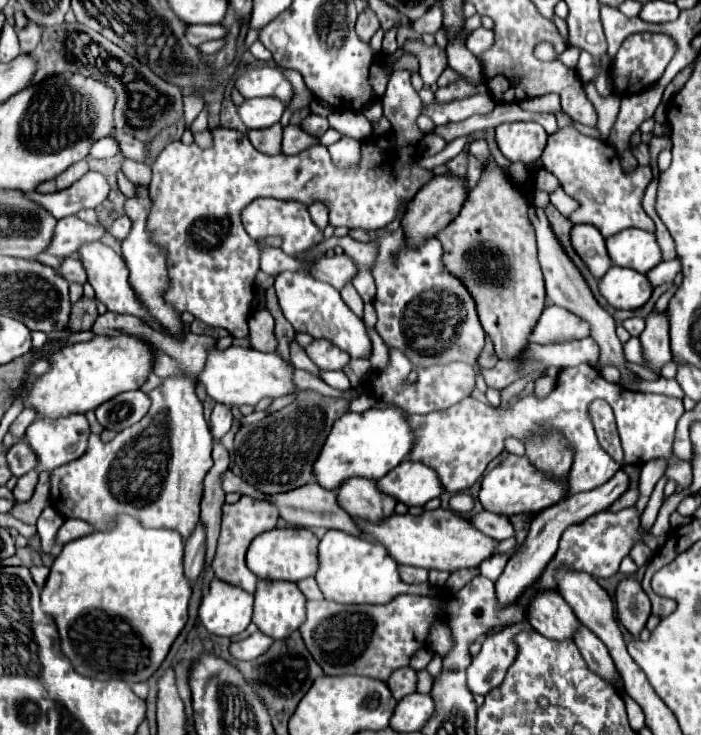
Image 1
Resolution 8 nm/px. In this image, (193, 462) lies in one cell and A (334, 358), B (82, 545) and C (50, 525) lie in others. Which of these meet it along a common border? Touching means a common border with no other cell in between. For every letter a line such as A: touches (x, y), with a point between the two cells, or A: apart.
A: apart
B: touches (140, 524)
C: touches (58, 511)

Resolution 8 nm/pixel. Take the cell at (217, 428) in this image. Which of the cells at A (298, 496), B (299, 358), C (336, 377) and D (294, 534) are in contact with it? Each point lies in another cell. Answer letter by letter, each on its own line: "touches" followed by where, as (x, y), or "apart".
A: apart
B: apart
C: apart
D: apart

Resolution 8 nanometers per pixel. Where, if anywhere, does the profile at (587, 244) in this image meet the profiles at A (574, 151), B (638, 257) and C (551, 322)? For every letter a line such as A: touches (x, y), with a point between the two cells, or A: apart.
A: touches (592, 225)
B: touches (607, 252)
C: apart

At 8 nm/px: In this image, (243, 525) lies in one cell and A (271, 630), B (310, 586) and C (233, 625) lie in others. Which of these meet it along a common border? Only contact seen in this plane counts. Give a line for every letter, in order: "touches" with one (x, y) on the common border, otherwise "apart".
A: touches (255, 586)
B: apart
C: touches (234, 585)

